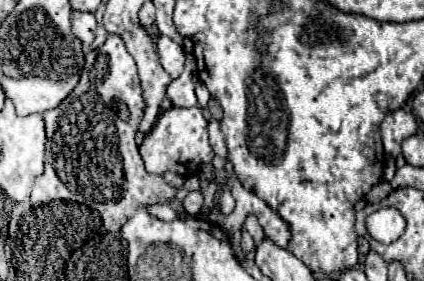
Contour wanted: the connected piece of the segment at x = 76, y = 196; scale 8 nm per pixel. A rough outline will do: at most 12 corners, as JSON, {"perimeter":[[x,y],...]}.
{"perimeter":[[109,35],[47,127],[31,205],[121,229],[177,189],[143,167],[135,61]]}

